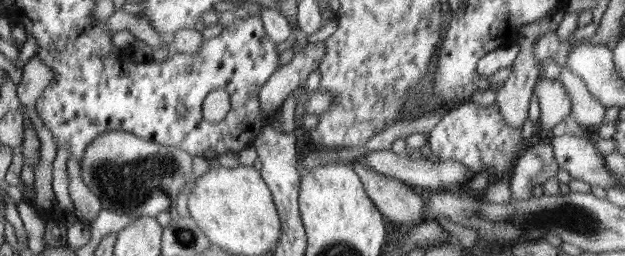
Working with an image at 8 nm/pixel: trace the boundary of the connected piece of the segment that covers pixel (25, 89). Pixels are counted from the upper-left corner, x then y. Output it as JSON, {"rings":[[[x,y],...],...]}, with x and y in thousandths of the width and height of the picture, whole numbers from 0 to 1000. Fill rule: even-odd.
{"rings":[[[48,227],[38,258],[35,258],[35,313],[26,344],[26,375],[38,414],[54,422],[61,375],[67,367],[67,352],[90,305],[90,289],[61,227]]]}

